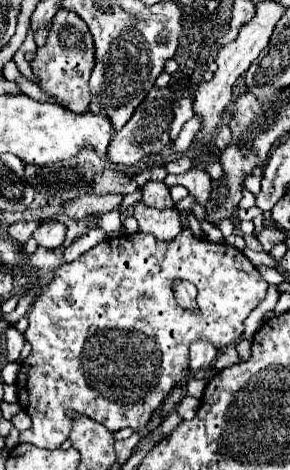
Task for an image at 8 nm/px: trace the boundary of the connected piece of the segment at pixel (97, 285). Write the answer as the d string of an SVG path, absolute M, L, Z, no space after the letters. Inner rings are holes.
M184 227L176 235L176 239L172 239L172 241L160 241L150 233L132 233L132 235L122 235L122 237L110 237L110 239L104 239L102 243L98 243L96 247L92 247L90 251L86 251L80 259L76 259L72 263L66 263L66 265L60 265L54 271L54 279L48 285L42 287L40 295L36 297L36 301L34 301L30 313L28 313L30 325L28 325L24 337L26 337L26 341L30 341L32 353L20 365L16 387L18 387L18 401L20 401L22 409L32 417L32 427L26 429L24 433L20 433L20 441L32 443L32 445L42 447L42 449L60 449L60 445L68 439L68 433L70 433L70 427L72 427L72 421L66 417L68 409L74 409L76 413L88 415L90 419L102 423L112 433L120 431L124 427L132 427L136 433L144 431L150 417L152 417L152 413L164 403L164 399L170 395L170 391L190 377L190 365L188 365L188 347L190 347L190 343L196 341L196 339L208 339L208 341L212 341L216 345L216 349L224 349L230 343L238 341L242 331L244 331L244 325L242 325L244 319L250 315L250 311L260 301L264 301L266 289L268 289L268 283L262 279L258 269L246 259L246 255L242 251L238 251L236 247L232 247L228 243L200 241L200 239L196 239L192 235L190 227ZM174 279L188 279L190 283L196 285L196 289L198 289L198 299L196 299L198 311L182 309L176 303L174 293L172 293Z

